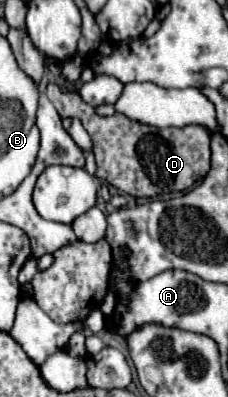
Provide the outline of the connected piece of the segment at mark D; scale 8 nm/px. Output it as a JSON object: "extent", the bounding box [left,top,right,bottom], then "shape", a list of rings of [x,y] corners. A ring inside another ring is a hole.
{"extent":[48,83,210,197],"shape":[[[50,83],[48,99],[54,103],[62,117],[78,117],[84,129],[90,133],[92,151],[96,155],[96,177],[122,193],[134,197],[154,197],[174,191],[190,189],[198,179],[204,179],[210,171],[210,131],[202,125],[188,127],[146,127],[128,117],[114,113],[112,117],[100,117],[94,109],[82,101],[76,91],[62,93],[58,85]]]}

